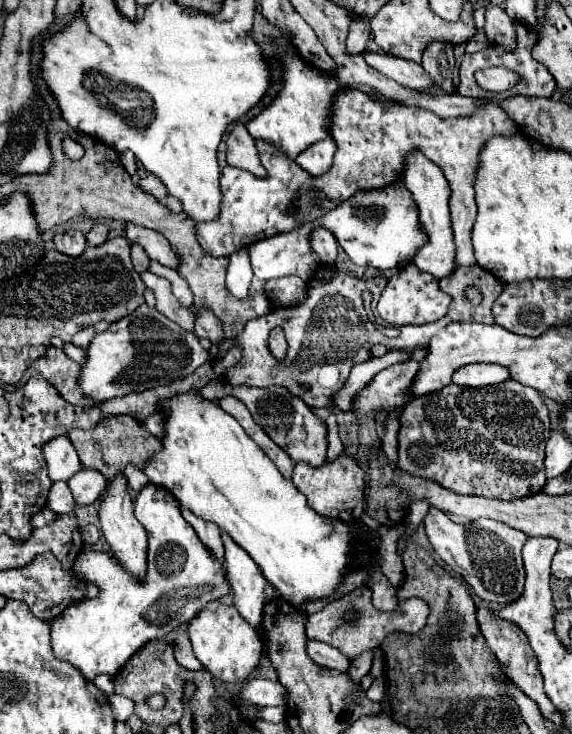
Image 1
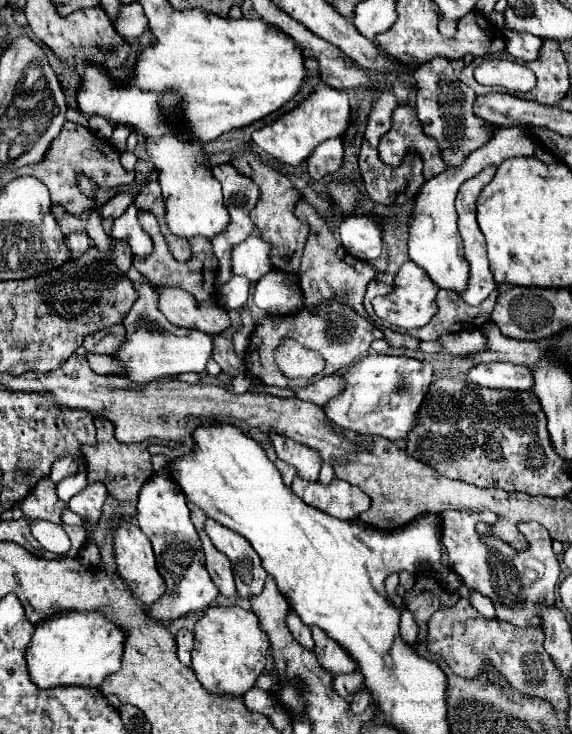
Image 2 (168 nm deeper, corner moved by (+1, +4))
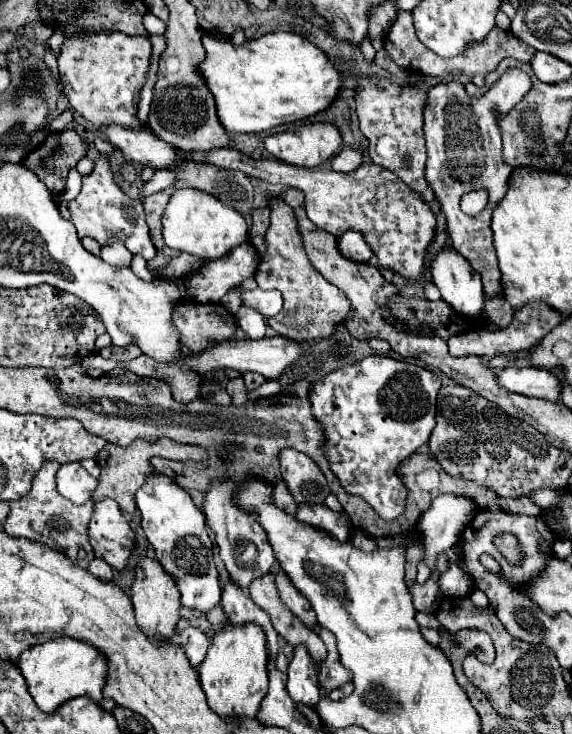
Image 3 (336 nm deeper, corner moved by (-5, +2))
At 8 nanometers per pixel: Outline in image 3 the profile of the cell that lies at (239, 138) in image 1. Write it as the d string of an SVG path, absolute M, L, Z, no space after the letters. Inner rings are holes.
M271 199L271 225L265 235L267 251L255 273L255 281L261 289L279 289L283 293L283 311L271 317L267 323L283 337L289 339L319 339L329 337L349 311L349 299L329 281L325 281L309 263L303 249L303 237L297 229L293 209L283 199Z

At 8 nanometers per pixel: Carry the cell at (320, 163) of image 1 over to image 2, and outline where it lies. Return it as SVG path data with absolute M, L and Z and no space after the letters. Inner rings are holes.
M329 139L321 143L307 159L307 169L311 179L321 179L335 173L343 163L343 143L341 139Z

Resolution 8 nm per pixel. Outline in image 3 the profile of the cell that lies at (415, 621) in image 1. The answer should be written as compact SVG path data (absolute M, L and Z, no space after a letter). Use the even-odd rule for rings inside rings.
M321 629L319 637L323 639L323 643L327 647L327 659L323 661L323 665L319 669L319 685L325 691L333 691L335 687L341 687L341 685L351 681L351 671L347 671L341 665L339 653L337 653L337 645L335 645L335 637L331 635L331 631Z

